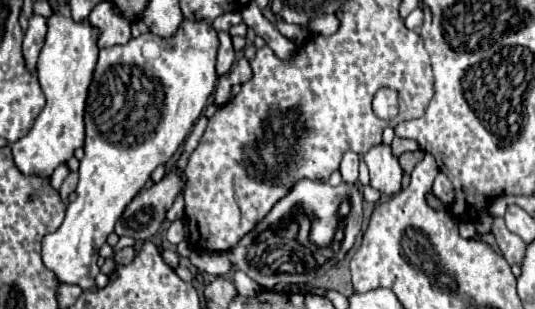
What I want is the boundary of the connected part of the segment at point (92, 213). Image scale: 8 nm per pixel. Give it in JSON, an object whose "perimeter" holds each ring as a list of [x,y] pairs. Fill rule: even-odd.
{"perimeter":[[[183,18],[179,30],[169,38],[161,38],[147,32],[141,34],[139,38],[131,38],[127,44],[117,44],[101,50],[93,74],[93,82],[89,86],[89,98],[85,110],[87,134],[83,146],[85,156],[79,166],[79,184],[75,190],[77,200],[67,206],[63,224],[55,232],[43,238],[43,264],[57,276],[59,284],[77,284],[83,290],[91,290],[95,286],[95,276],[99,274],[99,266],[97,266],[99,248],[113,232],[115,222],[123,214],[125,206],[133,200],[133,196],[151,178],[151,172],[159,164],[169,162],[171,156],[181,148],[181,144],[189,136],[189,130],[193,128],[195,120],[201,116],[207,100],[211,98],[217,84],[217,74],[215,74],[217,48],[219,48],[219,38],[211,22],[199,18],[193,20]],[[149,40],[157,42],[161,48],[161,54],[155,60],[147,60],[141,54],[143,44]]]}

